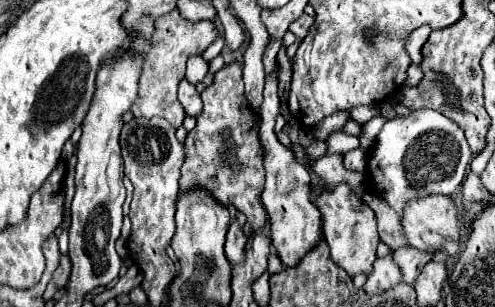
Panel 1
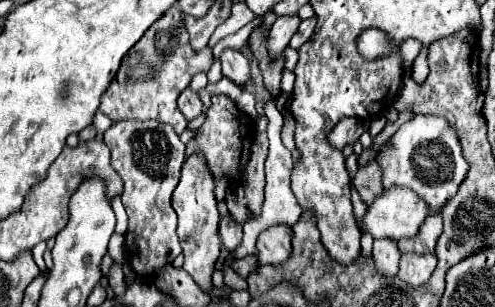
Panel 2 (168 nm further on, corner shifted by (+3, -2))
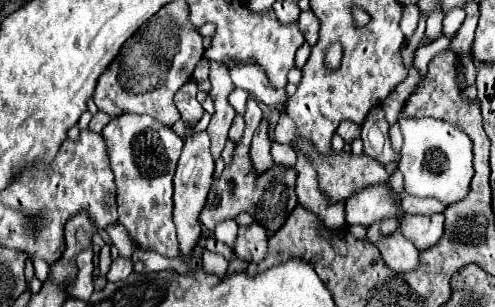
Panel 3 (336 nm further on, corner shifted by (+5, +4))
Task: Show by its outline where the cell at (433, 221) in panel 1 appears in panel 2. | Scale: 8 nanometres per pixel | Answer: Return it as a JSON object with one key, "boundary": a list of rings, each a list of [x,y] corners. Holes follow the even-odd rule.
{"boundary":[[[385,188],[363,216],[363,226],[373,238],[413,238],[427,218],[427,206],[409,188]]]}

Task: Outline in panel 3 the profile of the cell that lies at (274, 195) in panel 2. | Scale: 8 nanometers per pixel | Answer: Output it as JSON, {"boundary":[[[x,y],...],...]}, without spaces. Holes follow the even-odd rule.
{"boundary":[[[225,220],[215,228],[215,238],[225,242],[227,246],[235,246],[235,234],[237,234],[239,226],[235,220]]]}

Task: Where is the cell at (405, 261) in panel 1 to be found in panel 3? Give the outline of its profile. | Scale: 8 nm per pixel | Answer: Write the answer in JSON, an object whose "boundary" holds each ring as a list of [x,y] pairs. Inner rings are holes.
{"boundary":[[[405,214],[399,220],[399,230],[407,240],[411,240],[419,250],[427,250],[443,234],[443,214],[419,216],[419,214]]]}

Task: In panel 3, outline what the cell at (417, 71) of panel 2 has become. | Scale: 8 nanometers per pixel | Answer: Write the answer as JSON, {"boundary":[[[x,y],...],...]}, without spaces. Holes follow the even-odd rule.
{"boundary":[[[433,12],[427,18],[427,30],[425,30],[425,38],[441,38],[443,36],[443,12]]]}

